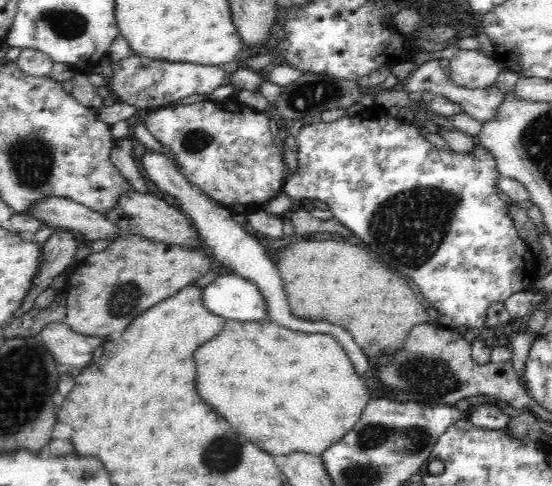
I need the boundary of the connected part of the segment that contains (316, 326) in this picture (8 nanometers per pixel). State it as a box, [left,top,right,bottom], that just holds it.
[142,148,369,376]

